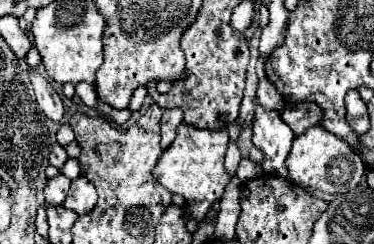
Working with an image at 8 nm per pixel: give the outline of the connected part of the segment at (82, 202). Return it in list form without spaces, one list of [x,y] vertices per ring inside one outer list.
[[[83,175],[73,179],[63,207],[75,211],[77,215],[85,215],[95,207],[95,203],[97,203],[97,191],[93,189],[93,185]]]

